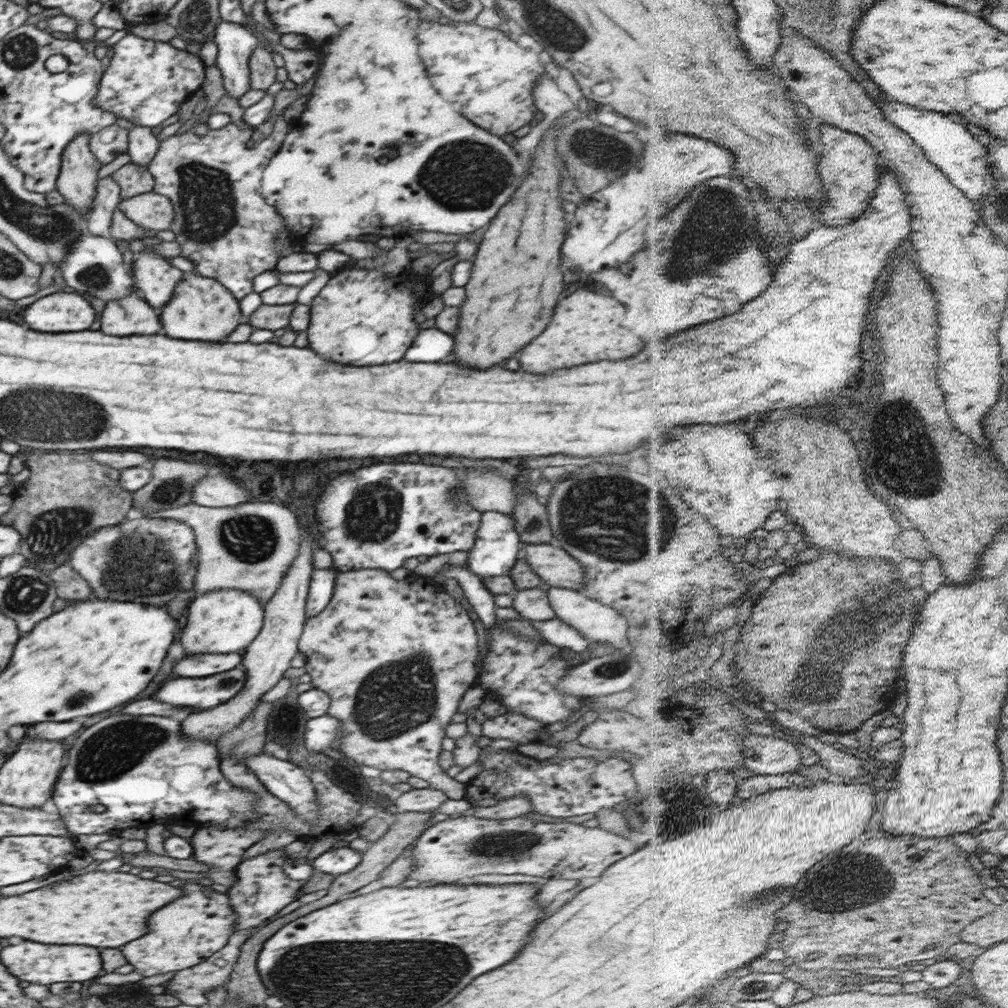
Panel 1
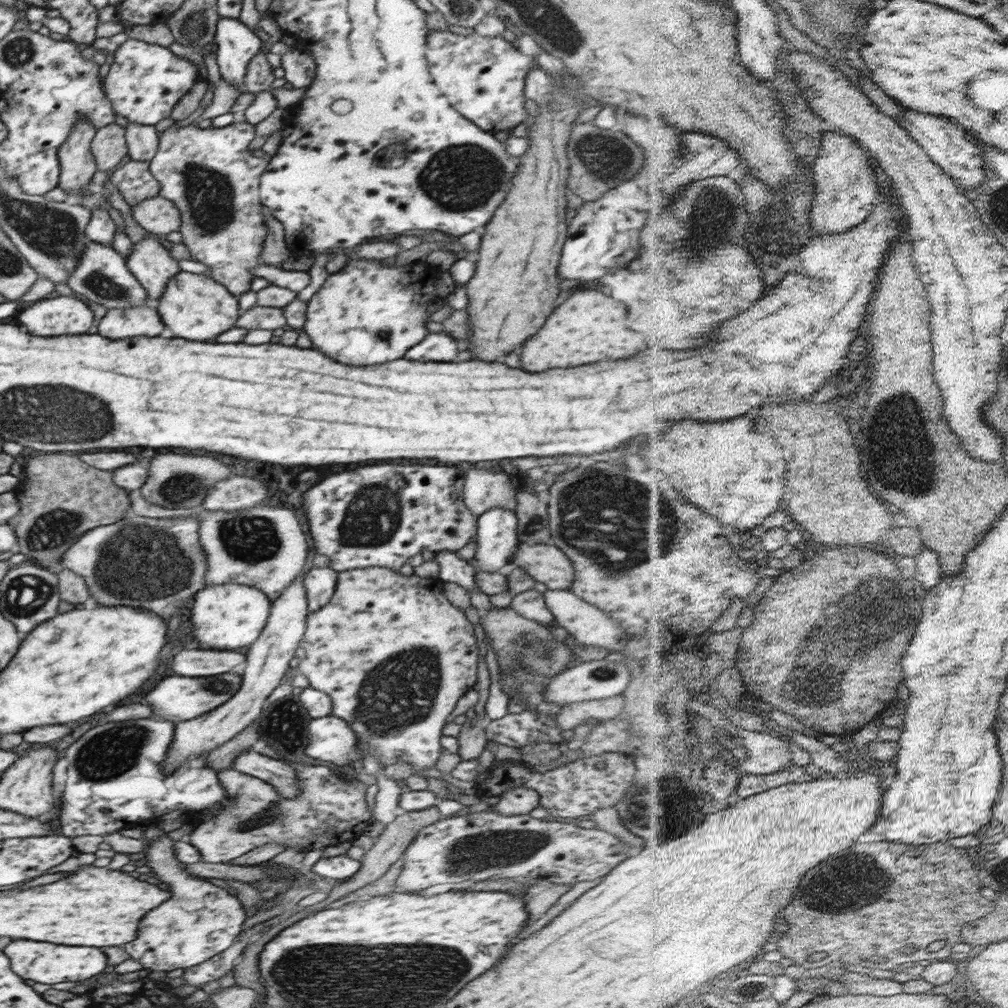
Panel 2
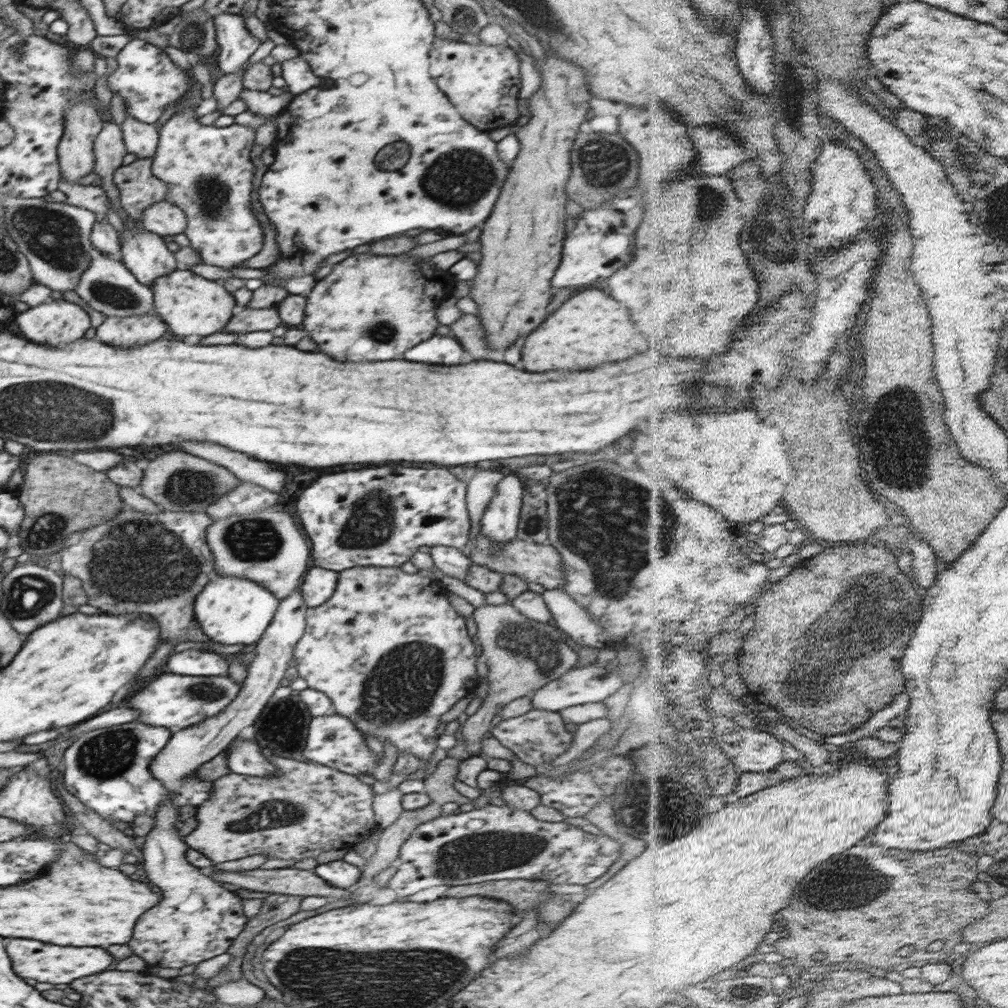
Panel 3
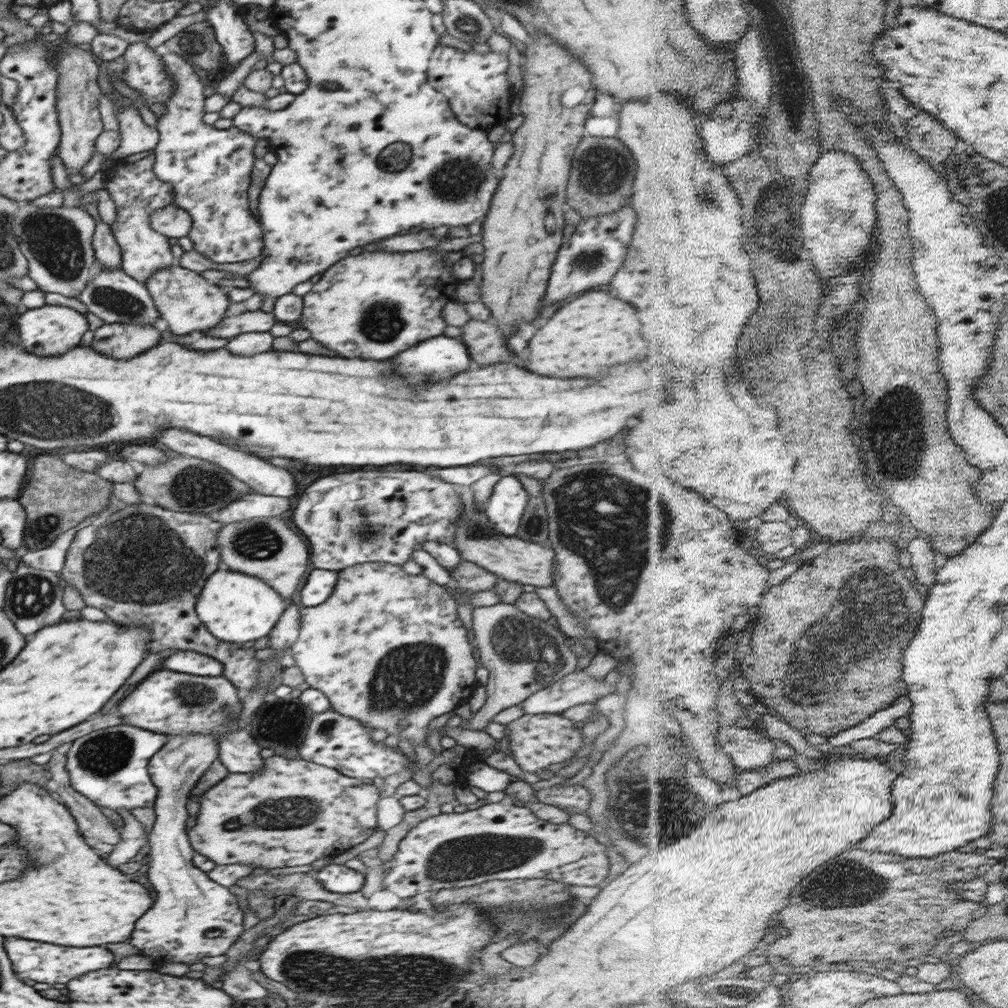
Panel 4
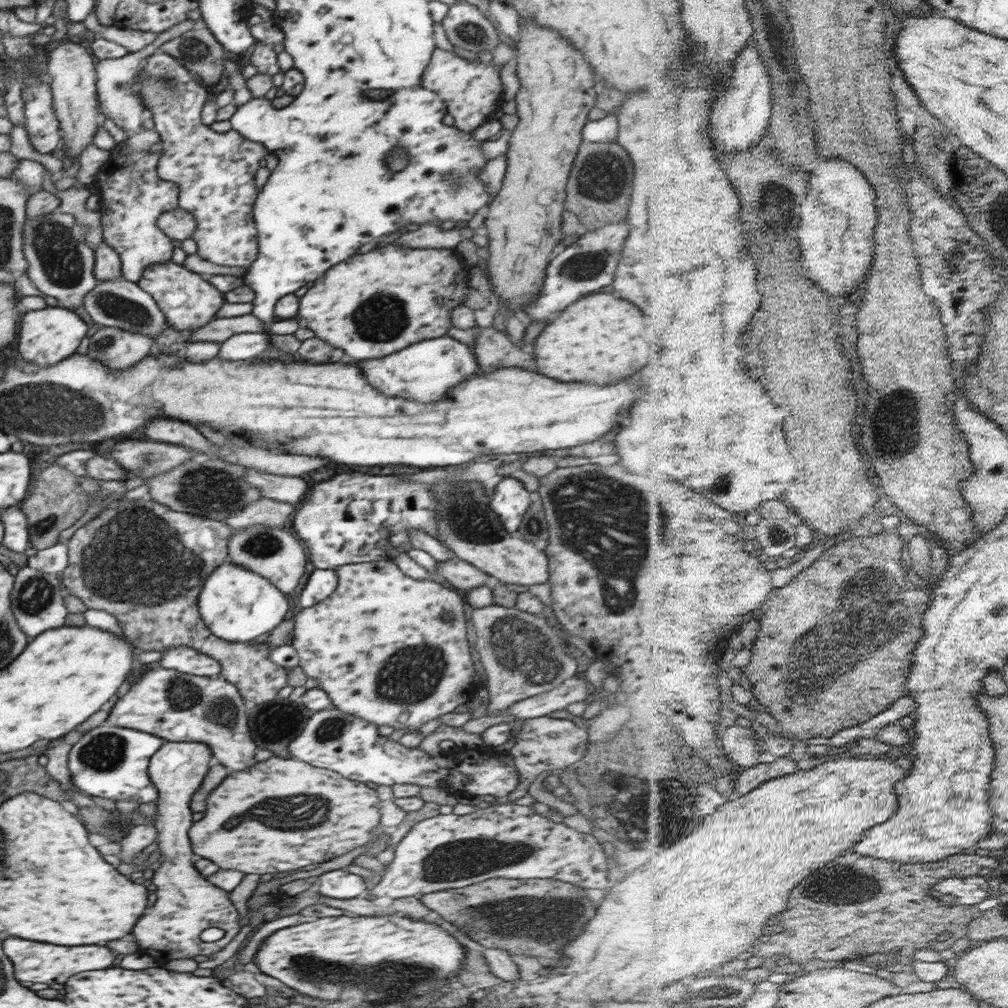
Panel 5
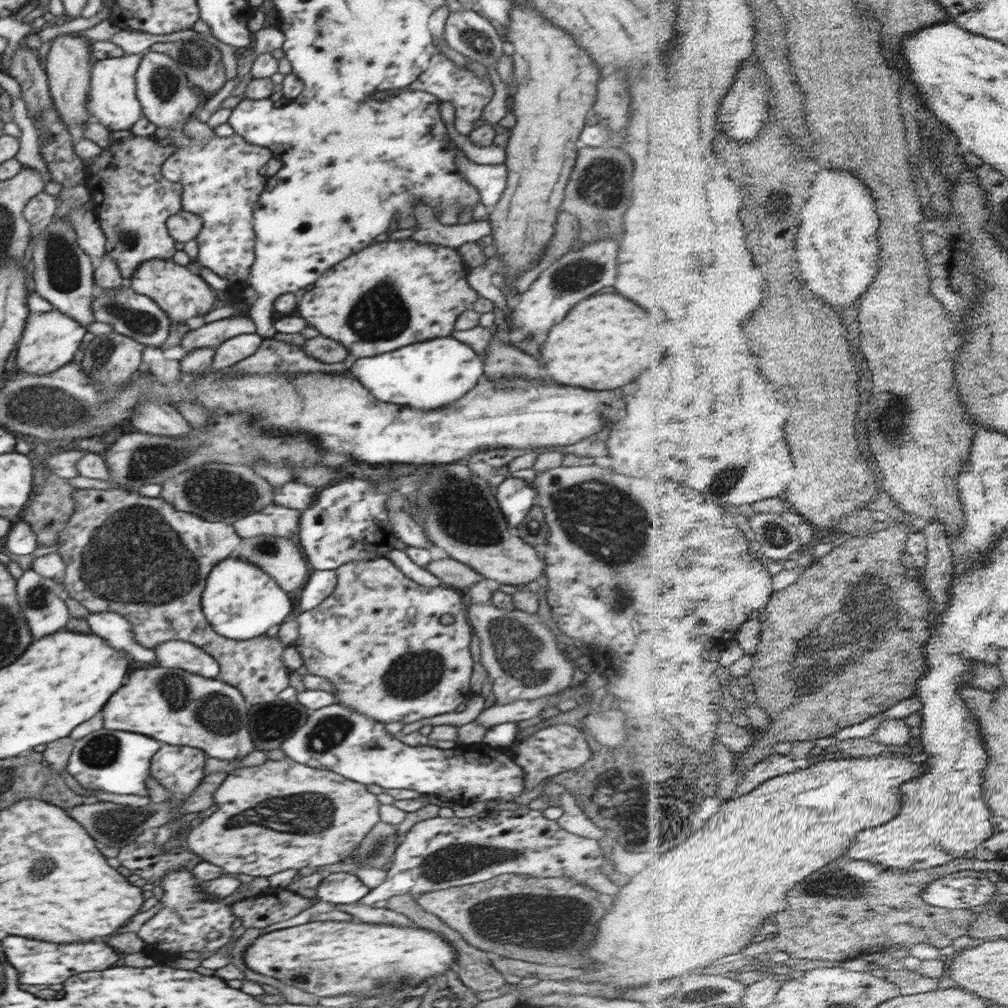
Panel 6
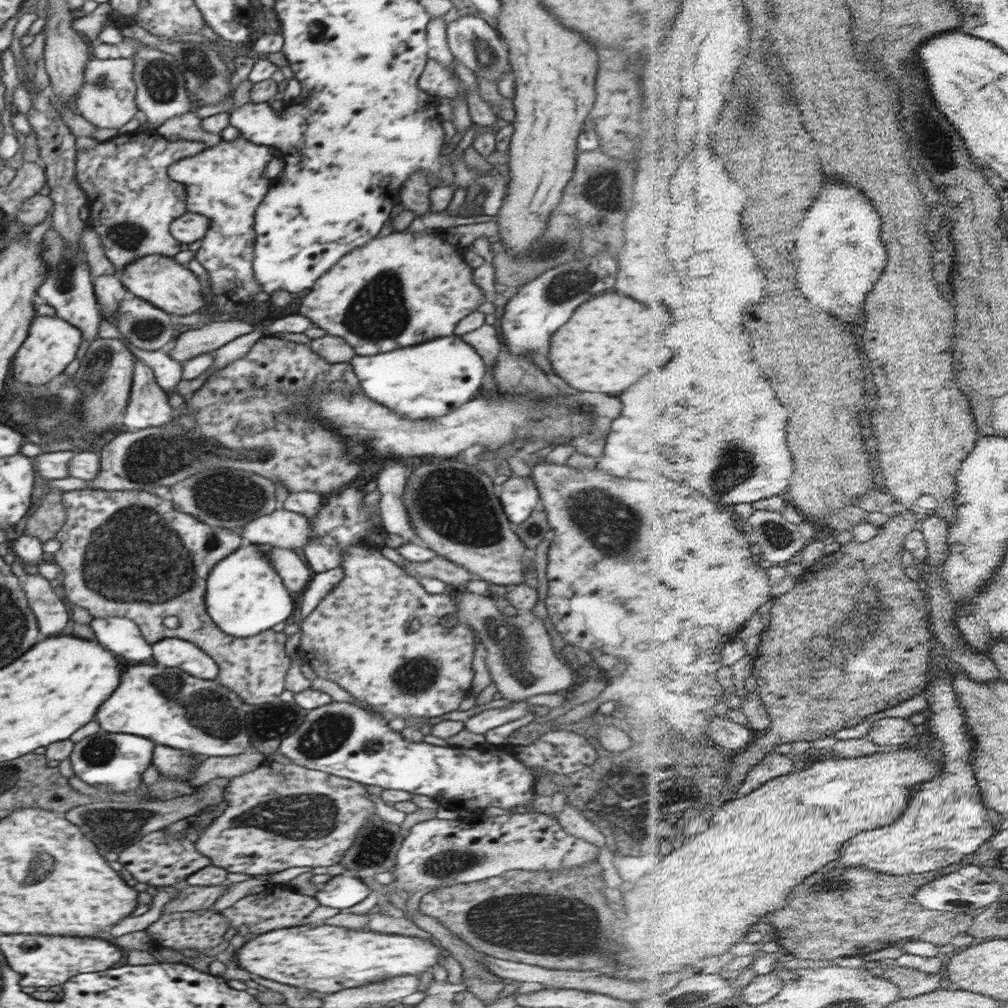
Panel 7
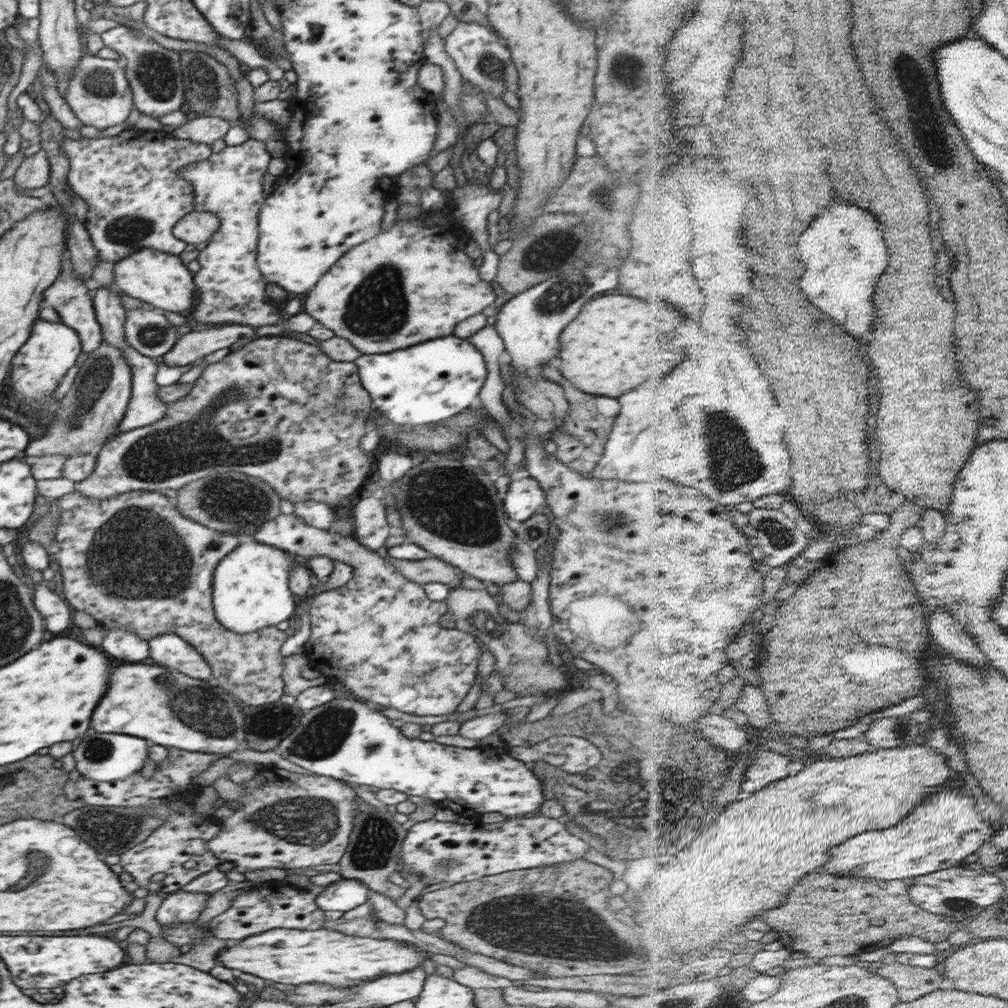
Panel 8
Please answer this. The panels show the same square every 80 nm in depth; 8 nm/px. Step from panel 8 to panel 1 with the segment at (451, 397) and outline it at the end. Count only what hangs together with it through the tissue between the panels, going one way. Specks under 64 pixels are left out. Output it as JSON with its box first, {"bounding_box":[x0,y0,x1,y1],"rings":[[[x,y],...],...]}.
{"bounding_box":[404,326,454,362],"rings":[[[434,326],[422,328],[404,360],[408,362],[440,362],[454,350],[454,338],[436,330]]]}

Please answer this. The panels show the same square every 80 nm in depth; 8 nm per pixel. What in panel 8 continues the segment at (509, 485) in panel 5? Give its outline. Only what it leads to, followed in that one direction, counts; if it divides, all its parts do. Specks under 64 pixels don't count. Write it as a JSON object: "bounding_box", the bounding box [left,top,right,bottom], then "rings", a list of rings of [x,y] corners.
{"bounding_box":[502,474,546,522],"rings":[[[526,474],[512,478],[508,492],[502,498],[508,518],[524,522],[544,506],[546,493],[539,482]]]}

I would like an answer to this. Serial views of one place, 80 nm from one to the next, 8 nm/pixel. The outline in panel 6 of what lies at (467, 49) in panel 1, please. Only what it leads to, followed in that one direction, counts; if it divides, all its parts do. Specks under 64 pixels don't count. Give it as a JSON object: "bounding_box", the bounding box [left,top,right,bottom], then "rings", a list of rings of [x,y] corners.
{"bounding_box":[413,54,494,135],"rings":[[[444,54],[432,56],[428,68],[420,73],[418,80],[415,80],[413,89],[433,94],[440,101],[451,102],[455,108],[455,128],[463,135],[468,135],[474,130],[474,122],[480,119],[484,106],[490,102],[494,94],[490,77],[485,78],[485,76],[476,74],[473,70],[458,67]]]}

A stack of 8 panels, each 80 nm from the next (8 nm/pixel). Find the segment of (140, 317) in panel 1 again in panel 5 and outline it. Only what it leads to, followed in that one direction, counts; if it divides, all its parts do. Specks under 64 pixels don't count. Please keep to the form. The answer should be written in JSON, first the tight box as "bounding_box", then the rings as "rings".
{"bounding_box":[87,327,154,372],"rings":[[[101,327],[89,338],[87,355],[112,372],[122,372],[148,356],[154,340],[147,334]]]}

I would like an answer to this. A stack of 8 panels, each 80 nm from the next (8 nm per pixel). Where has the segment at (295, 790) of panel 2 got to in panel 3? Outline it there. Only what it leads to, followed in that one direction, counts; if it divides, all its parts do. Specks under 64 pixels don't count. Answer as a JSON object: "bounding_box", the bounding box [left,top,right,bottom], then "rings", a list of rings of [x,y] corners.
{"bounding_box":[227,738,276,776],"rings":[[[236,738],[227,747],[227,765],[232,773],[246,776],[270,776],[276,767],[261,753],[261,747],[250,739]]]}

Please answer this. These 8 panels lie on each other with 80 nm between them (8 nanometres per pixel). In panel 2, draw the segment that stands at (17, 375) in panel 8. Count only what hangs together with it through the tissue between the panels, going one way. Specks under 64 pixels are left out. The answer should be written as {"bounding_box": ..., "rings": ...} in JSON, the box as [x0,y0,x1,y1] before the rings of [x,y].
{"bounding_box":[18,294,94,336],"rings":[[[56,294],[27,307],[18,322],[34,336],[76,336],[94,324],[94,313],[83,298]]]}

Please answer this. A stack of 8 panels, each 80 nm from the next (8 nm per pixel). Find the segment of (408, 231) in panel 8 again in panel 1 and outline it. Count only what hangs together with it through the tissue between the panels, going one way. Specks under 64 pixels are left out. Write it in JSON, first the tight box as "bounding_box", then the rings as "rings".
{"bounding_box":[308,264,427,366],"rings":[[[360,264],[358,268],[348,266],[333,274],[322,292],[316,296],[309,305],[310,328],[308,332],[309,348],[322,358],[330,358],[332,362],[350,364],[350,366],[376,366],[376,364],[390,364],[404,358],[404,352],[412,346],[414,338],[424,327],[421,320],[414,320],[417,314],[417,296],[415,284],[427,282],[424,275],[412,272],[412,268],[406,268],[404,278],[394,276],[386,278],[378,269],[364,270]]]}

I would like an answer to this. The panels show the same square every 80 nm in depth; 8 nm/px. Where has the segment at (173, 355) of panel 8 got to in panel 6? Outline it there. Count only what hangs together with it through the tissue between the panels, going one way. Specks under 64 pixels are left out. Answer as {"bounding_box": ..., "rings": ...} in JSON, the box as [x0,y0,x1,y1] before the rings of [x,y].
{"bounding_box":[182,318,256,352],"rings":[[[224,318],[218,322],[210,322],[206,326],[200,326],[196,330],[190,330],[182,338],[184,352],[192,352],[196,348],[210,348],[220,346],[228,338],[234,338],[238,334],[252,334],[256,332],[256,326],[250,318]]]}

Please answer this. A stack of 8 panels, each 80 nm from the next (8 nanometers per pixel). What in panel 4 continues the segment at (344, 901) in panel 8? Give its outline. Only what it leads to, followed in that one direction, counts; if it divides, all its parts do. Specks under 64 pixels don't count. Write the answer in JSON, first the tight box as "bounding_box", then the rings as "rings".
{"bounding_box":[313,865,365,894],"rings":[[[326,865],[313,875],[328,893],[352,894],[359,892],[365,883],[365,875],[355,872],[346,865]]]}

